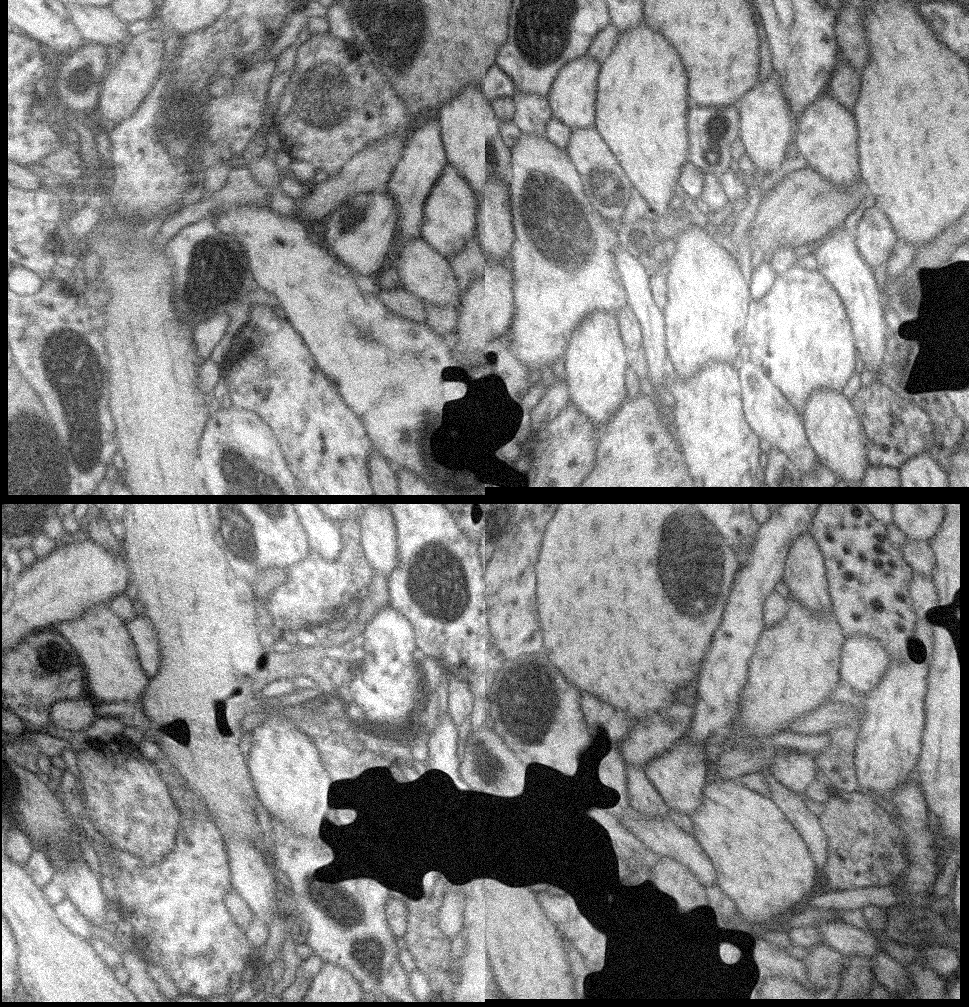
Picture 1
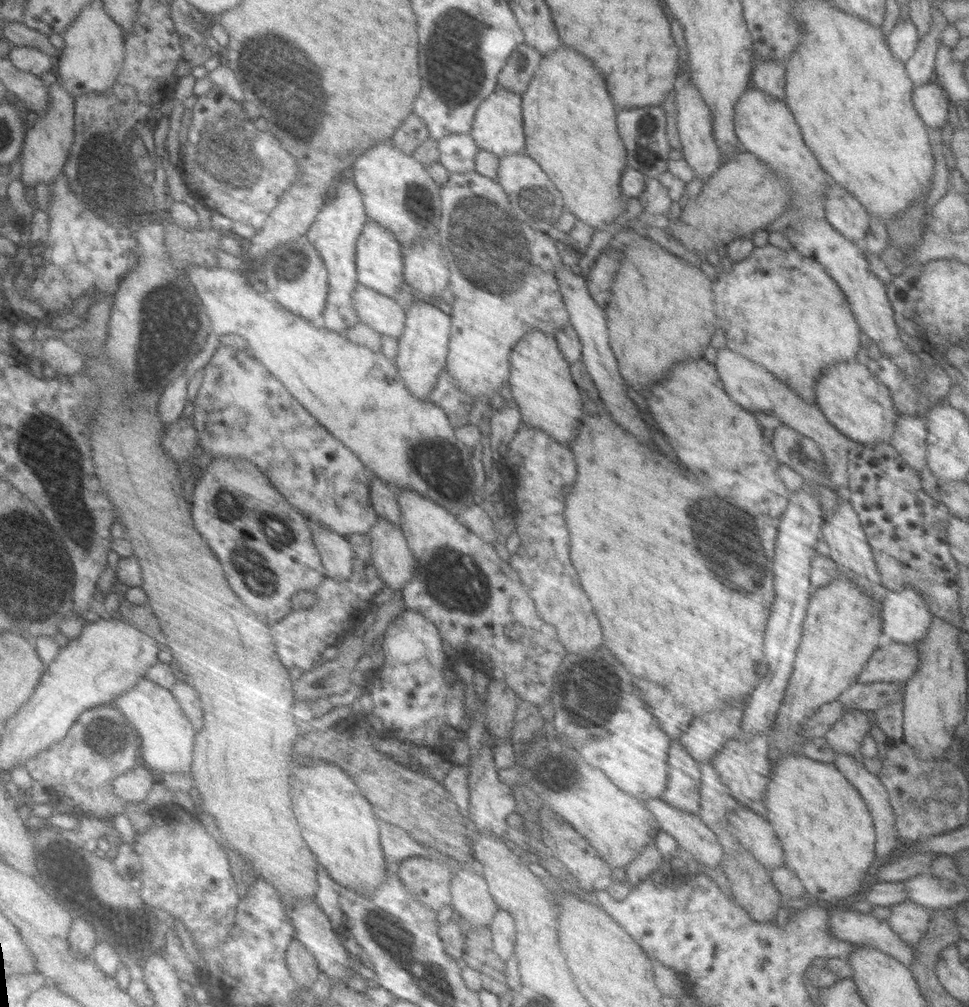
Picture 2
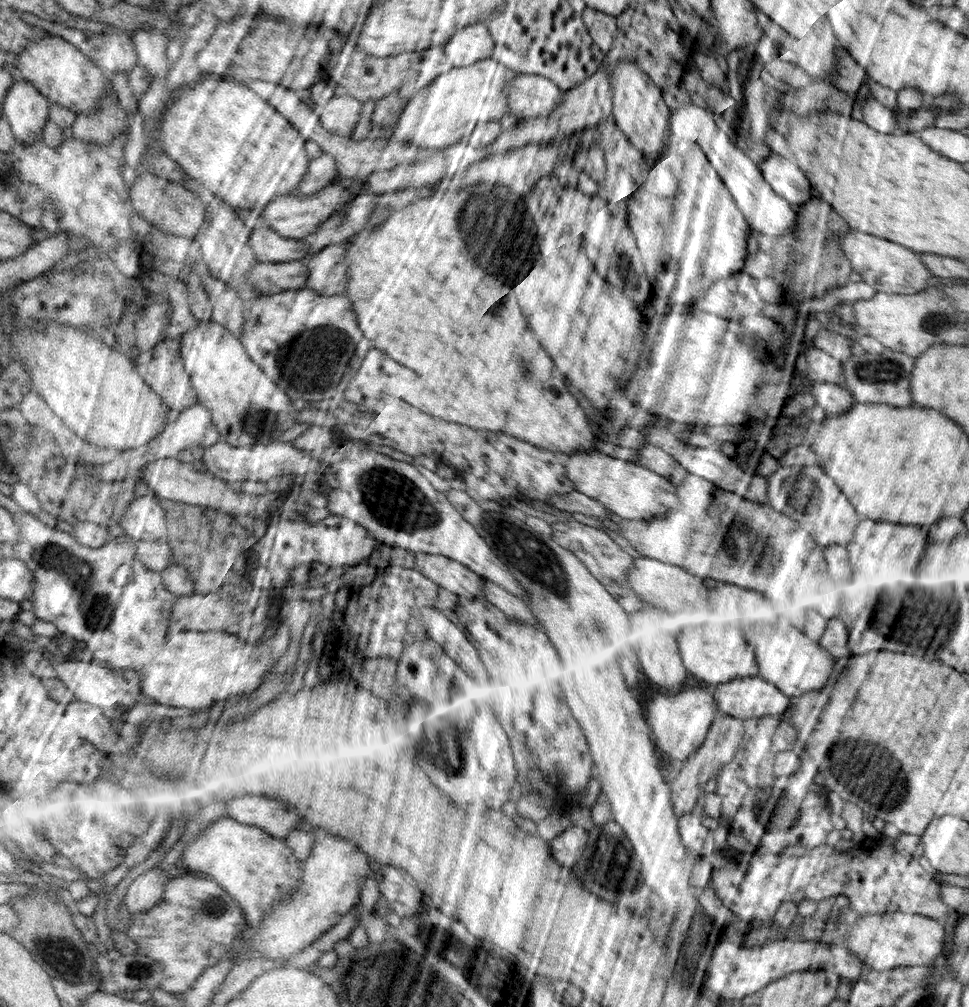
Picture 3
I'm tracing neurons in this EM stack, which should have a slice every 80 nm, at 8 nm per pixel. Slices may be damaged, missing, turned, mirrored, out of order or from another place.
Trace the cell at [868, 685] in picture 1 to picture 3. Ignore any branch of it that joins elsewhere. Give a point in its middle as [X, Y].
[470, 44]

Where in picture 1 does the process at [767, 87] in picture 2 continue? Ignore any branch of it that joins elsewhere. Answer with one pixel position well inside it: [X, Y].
[845, 84]

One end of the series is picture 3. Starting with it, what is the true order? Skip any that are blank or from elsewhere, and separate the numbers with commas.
3, 1, 2

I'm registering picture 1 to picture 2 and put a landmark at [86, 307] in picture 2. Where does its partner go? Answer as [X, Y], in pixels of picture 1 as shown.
[137, 246]

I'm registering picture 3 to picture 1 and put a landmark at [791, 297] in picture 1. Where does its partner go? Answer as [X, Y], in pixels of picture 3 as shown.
[715, 247]

